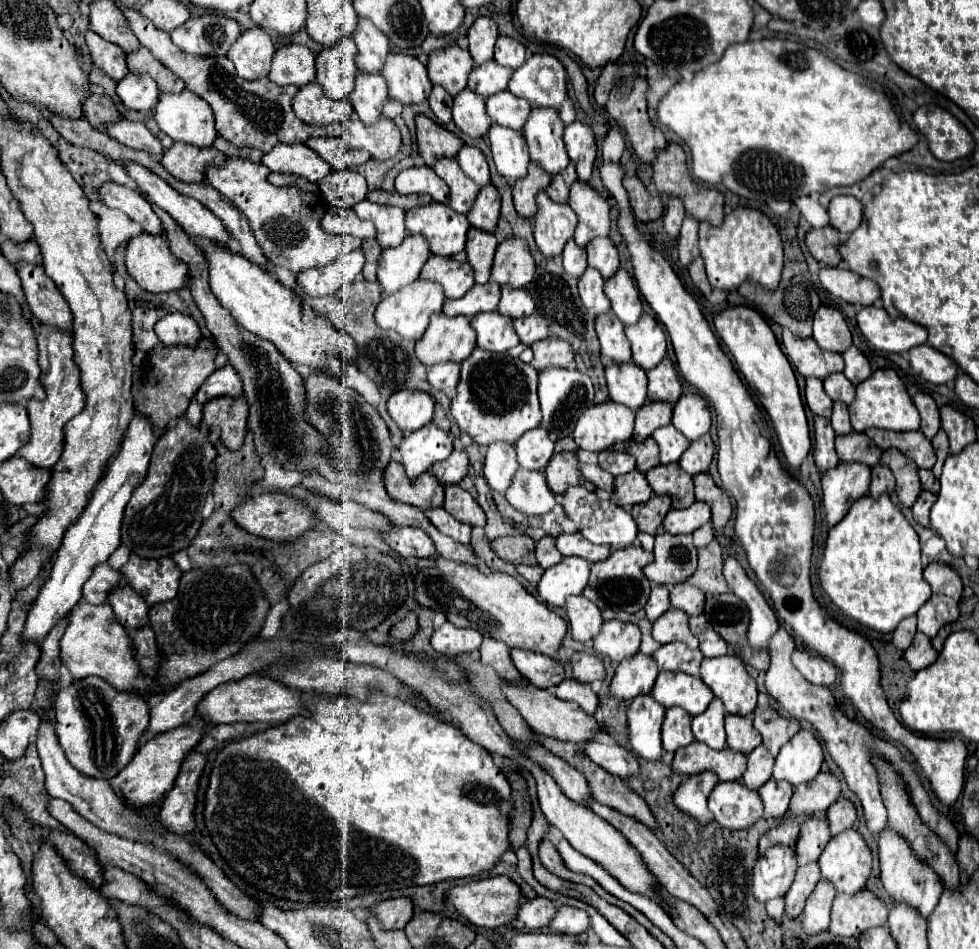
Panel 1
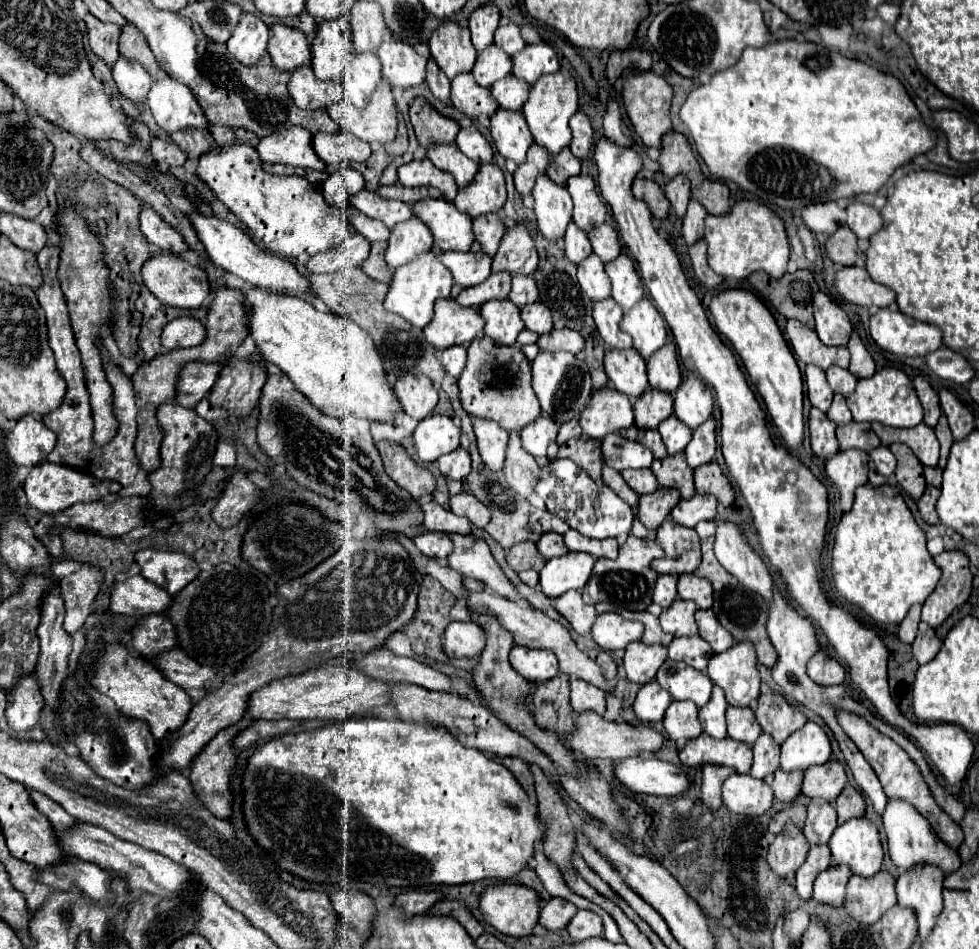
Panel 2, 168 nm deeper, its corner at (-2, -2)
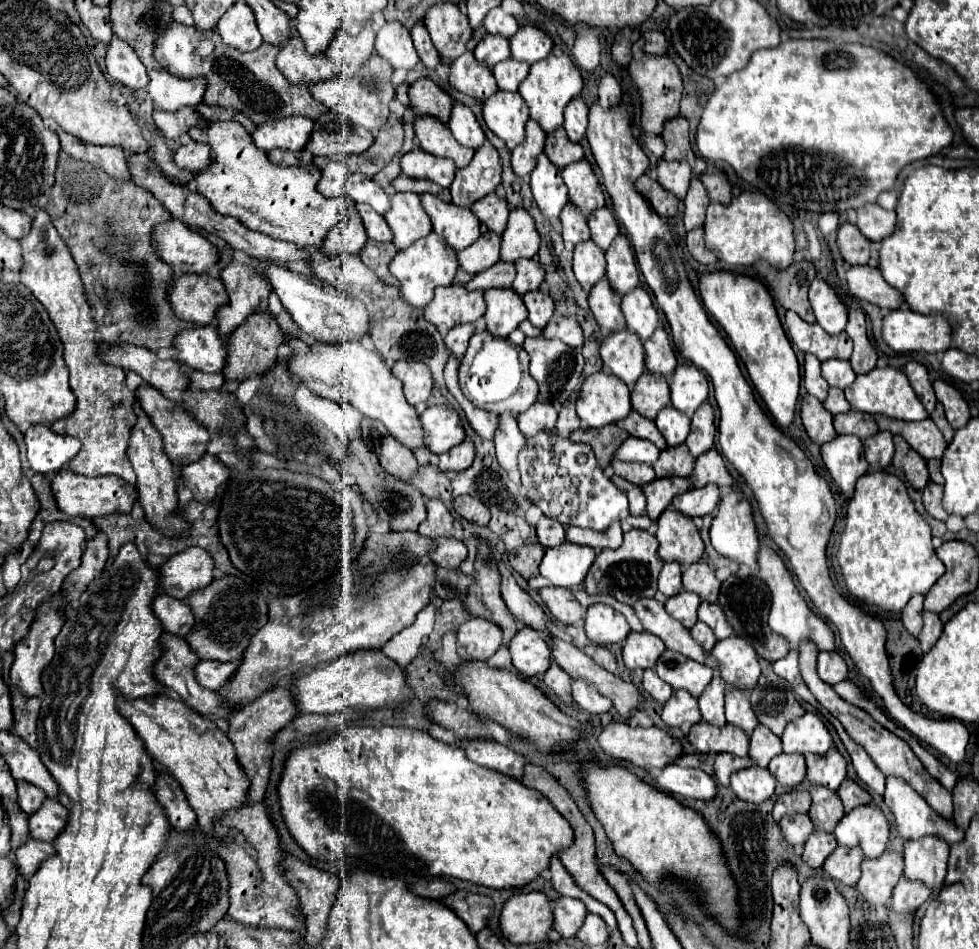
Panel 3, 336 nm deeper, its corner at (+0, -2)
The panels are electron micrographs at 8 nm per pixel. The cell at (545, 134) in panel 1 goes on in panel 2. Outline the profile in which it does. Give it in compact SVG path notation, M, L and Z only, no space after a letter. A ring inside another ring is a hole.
M557 72L553 76L543 76L531 86L529 100L523 106L523 116L529 124L529 130L535 138L535 142L549 150L551 156L559 154L563 148L571 144L571 128L569 118L577 112L577 84L571 74Z

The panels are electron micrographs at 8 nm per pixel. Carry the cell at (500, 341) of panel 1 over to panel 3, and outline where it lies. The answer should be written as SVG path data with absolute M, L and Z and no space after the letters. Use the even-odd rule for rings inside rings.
M489 288L489 292L485 292L485 302L487 330L493 332L493 336L507 338L519 326L519 322L527 318L527 308L513 288Z

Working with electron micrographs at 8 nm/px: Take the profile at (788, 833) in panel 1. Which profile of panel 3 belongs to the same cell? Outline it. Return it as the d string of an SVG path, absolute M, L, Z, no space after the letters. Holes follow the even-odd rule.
M805 790L785 792L785 794L779 794L775 800L773 818L781 820L787 812L809 812L809 806L811 806L809 792L805 792Z

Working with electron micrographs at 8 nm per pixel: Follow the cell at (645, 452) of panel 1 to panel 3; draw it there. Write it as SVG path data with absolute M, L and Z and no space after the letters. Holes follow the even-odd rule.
M631 410L625 420L617 422L617 426L631 432L631 434L635 434L635 436L639 436L639 438L651 440L659 450L665 450L665 448L667 448L665 438L663 438L661 432L657 430L655 422L653 422L653 420L645 420L645 418L643 418L639 412L635 412L635 410ZM623 422L627 422L627 424L623 424Z

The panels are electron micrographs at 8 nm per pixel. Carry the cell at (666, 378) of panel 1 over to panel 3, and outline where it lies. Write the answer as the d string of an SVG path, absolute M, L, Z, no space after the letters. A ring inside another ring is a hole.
M657 328L657 332L643 342L645 344L645 364L653 374L669 376L677 366L677 358L665 328Z

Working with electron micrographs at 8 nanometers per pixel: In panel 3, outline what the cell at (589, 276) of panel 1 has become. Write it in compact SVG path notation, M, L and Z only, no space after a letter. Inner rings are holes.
M585 240L585 244L575 246L573 272L585 290L591 290L591 286L605 276L605 256L593 240Z

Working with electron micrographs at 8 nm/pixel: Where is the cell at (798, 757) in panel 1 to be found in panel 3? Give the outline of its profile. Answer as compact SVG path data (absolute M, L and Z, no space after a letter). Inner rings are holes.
M807 712L801 718L791 720L785 726L781 740L783 740L783 752L785 754L791 754L791 752L825 754L833 744L827 726L813 712Z

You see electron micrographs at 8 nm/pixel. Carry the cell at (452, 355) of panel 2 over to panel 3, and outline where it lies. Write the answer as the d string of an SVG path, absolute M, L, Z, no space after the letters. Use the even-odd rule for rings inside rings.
M457 324L457 328L451 328L449 334L445 336L445 344L447 348L461 360L465 350L467 350L467 344L469 344L469 338L473 336L475 332L475 324Z

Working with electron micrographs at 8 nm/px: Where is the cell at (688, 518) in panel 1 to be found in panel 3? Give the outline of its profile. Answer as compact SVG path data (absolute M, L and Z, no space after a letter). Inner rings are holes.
M707 484L703 488L693 488L687 494L675 496L671 502L675 510L687 514L687 516L705 516L715 510L719 504L719 488L717 484Z

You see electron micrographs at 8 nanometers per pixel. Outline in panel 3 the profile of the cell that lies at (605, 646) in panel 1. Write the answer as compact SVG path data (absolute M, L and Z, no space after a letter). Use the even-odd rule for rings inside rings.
M593 604L587 608L585 616L587 638L595 644L615 644L623 642L631 632L625 616L607 604Z

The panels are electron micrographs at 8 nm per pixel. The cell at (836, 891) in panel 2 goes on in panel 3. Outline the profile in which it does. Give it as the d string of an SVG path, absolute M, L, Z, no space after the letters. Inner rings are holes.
M837 846L825 860L823 870L833 880L841 880L847 886L855 886L861 876L861 848Z

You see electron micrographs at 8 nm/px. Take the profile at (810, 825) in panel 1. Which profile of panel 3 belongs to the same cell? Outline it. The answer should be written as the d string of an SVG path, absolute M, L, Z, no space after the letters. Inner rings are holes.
M819 784L811 786L811 820L815 822L815 828L821 828L825 832L833 832L837 822L843 818L843 804L837 792L829 792L829 788L821 788Z

